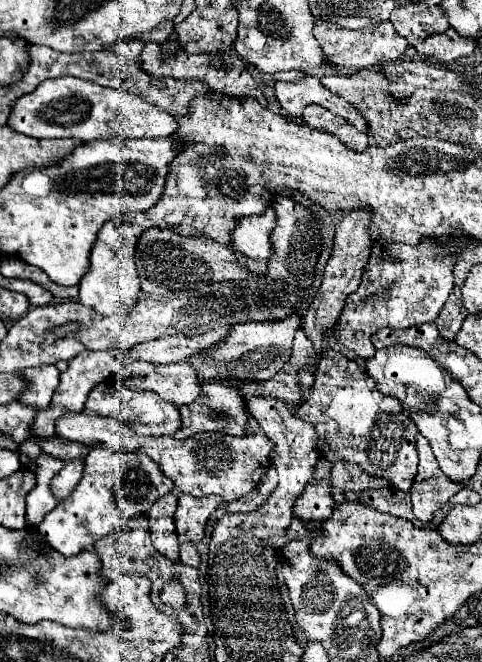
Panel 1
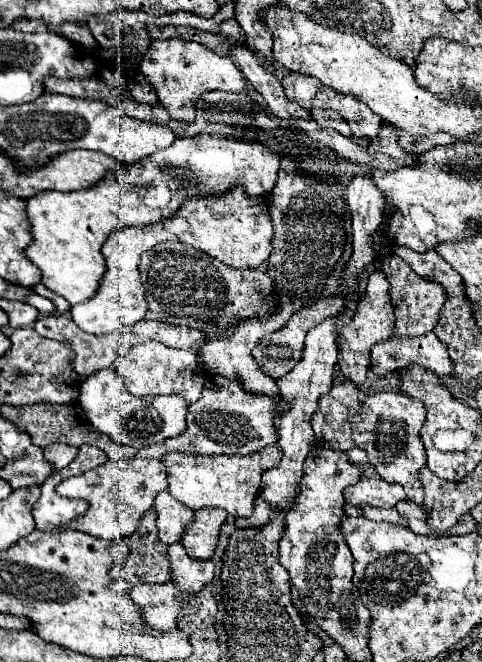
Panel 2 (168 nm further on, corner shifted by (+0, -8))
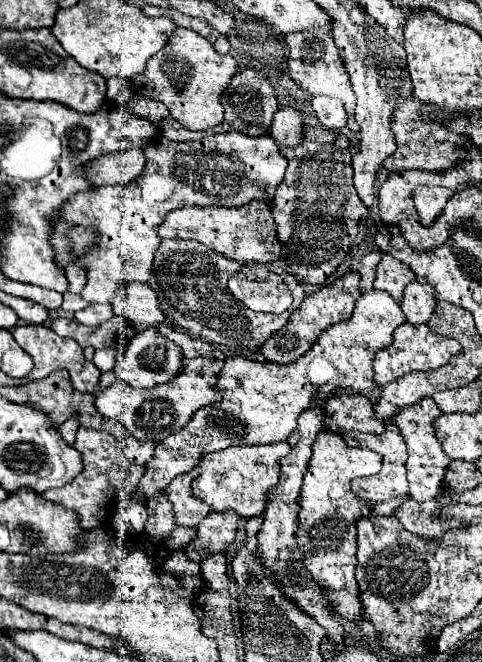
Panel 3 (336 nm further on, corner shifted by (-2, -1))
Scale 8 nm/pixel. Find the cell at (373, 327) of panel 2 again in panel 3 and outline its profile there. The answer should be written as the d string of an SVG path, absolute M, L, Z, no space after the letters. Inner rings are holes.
M371 290L371 292L365 292L359 296L359 300L353 308L353 316L349 320L333 324L331 328L325 328L321 332L321 336L317 338L317 342L313 344L313 348L305 356L301 356L299 360L295 360L287 366L273 364L273 362L255 362L255 360L247 360L243 356L227 358L223 372L219 374L219 390L223 392L223 400L219 404L199 408L199 412L193 414L193 418L189 420L189 424L183 430L167 436L167 440L157 444L155 456L147 462L145 476L141 478L141 482L137 486L137 496L141 500L149 500L153 494L163 492L175 476L193 470L205 454L219 452L229 446L253 446L253 444L271 444L271 442L287 440L289 434L297 428L299 414L305 412L307 408L311 408L319 402L325 404L327 398L339 396L343 392L361 394L361 392L373 388L373 384L375 384L373 366L371 366L373 358L381 348L387 348L393 342L393 332L403 322L405 322L405 314L401 312L399 304L395 304L395 300L391 300L391 296L387 292Z

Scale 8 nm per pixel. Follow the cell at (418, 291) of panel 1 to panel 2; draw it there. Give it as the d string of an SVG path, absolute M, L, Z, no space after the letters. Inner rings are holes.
M389 255L387 259L379 259L373 263L373 269L383 271L385 277L391 283L391 305L395 309L395 327L393 327L393 335L399 337L419 337L425 335L429 331L433 331L433 327L437 325L439 319L439 311L447 299L445 289L429 279L421 279L401 257L397 255Z

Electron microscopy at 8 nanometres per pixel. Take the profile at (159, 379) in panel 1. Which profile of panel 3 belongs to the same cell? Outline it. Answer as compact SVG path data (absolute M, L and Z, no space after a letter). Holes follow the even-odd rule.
M147 328L139 334L135 334L131 343L128 342L125 351L117 357L114 372L120 380L133 388L153 388L157 384L165 384L167 380L173 380L173 376L177 376L179 368L183 368L181 360L183 358L179 354L179 346L175 346L173 342L159 336L159 332L155 328Z

